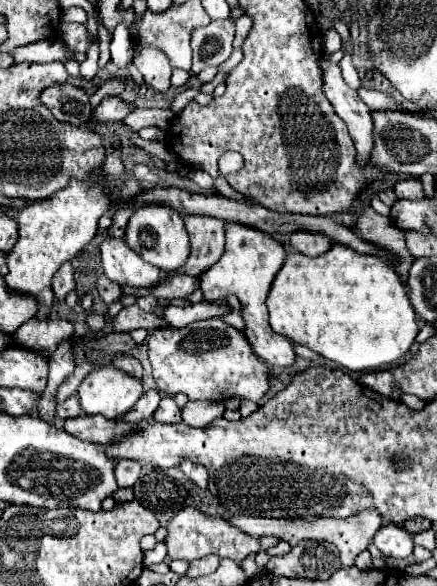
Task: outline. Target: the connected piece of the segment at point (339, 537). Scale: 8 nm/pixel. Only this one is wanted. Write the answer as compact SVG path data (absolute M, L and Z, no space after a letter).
M361 511L353 517L347 519L331 519L331 517L321 517L315 521L297 521L297 519L265 519L265 517L245 517L245 515L235 515L227 519L229 523L233 523L235 527L243 527L245 533L253 535L253 537L263 537L263 535L273 535L279 537L283 541L287 541L291 547L295 547L299 541L303 539L317 539L317 541L329 541L333 543L339 553L341 553L341 561L343 567L351 567L355 565L355 557L367 549L367 545L371 543L373 535L377 533L377 529L383 525L383 519L375 513L375 511Z

